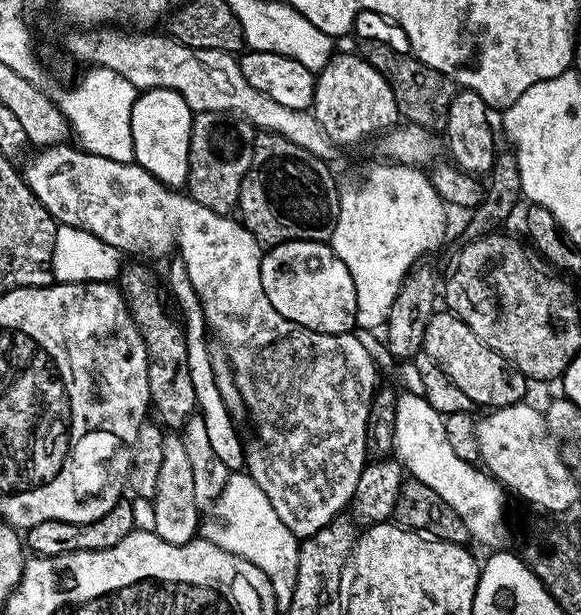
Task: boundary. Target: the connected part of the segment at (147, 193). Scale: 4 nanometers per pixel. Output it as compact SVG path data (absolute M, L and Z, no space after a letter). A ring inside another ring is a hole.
M61 143L34 153L36 156L28 162L27 172L25 168L25 179L31 193L39 199L41 206L45 206L45 210L49 210L56 225L91 232L101 243L108 243L123 254L130 248L136 248L139 252L151 251L155 256L163 256L175 240L179 247L177 255L185 262L189 281L203 304L207 323L223 343L220 344L221 351L231 363L246 415L249 420L251 416L255 432L263 443L263 448L250 449L246 453L246 471L271 499L277 518L281 518L295 537L317 534L321 526L333 522L333 518L350 505L357 490L357 478L361 478L363 465L369 460L369 410L361 410L361 406L371 406L377 391L375 360L370 350L355 334L338 336L309 330L277 314L277 310L273 310L269 289L261 282L264 249L238 219L230 220L230 215L209 210L209 206L201 206L201 202L192 200L190 195L167 187L139 163L113 162L113 158L101 158L92 152L84 152L78 146L67 147L66 143ZM331 436L337 436L337 442L333 442ZM335 450L343 450L339 452L339 470L335 466ZM327 480L339 480L339 486L323 486Z

